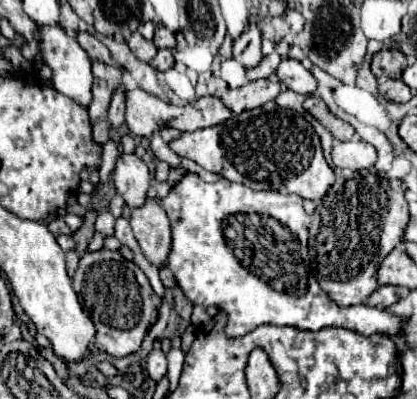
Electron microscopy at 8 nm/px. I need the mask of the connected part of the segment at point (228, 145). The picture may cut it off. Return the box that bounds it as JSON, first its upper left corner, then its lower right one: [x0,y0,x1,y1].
[168,105,334,201]

